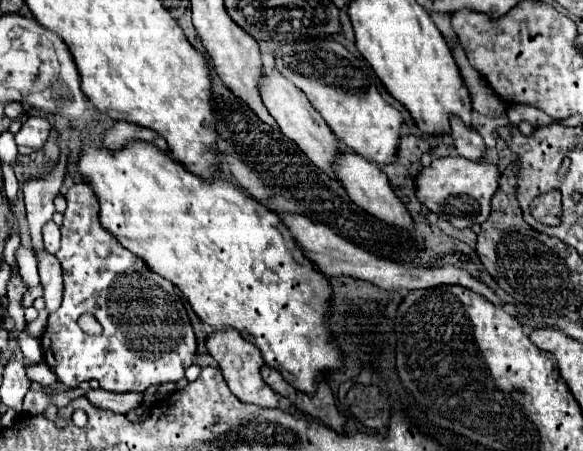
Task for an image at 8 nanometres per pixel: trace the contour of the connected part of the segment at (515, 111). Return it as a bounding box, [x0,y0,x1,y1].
[507,104,551,128]

